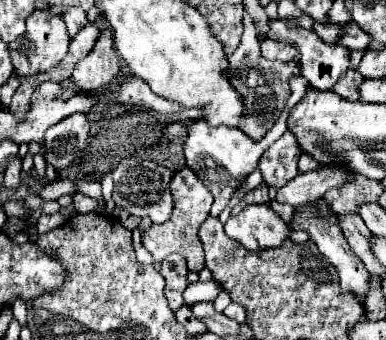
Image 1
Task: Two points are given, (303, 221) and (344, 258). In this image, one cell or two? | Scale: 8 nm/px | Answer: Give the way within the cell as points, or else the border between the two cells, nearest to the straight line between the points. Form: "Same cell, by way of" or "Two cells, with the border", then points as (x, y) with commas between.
Same cell, by way of (320, 239)

